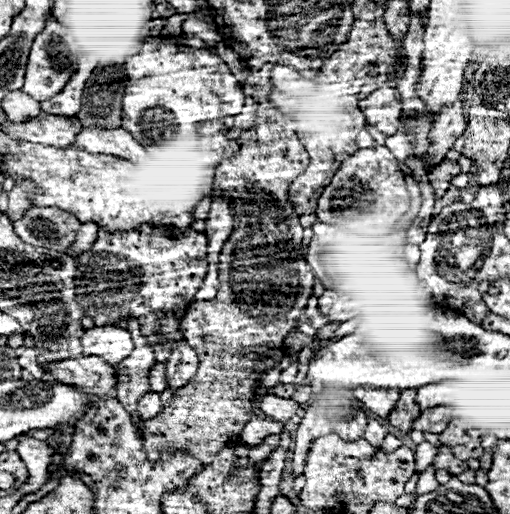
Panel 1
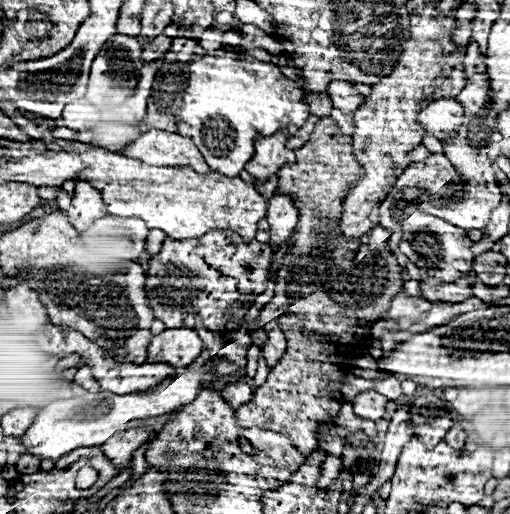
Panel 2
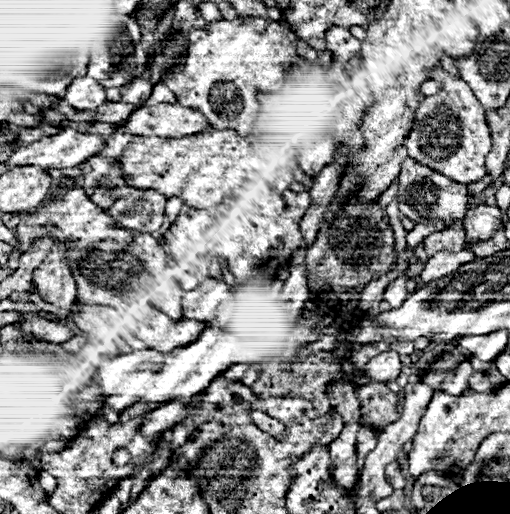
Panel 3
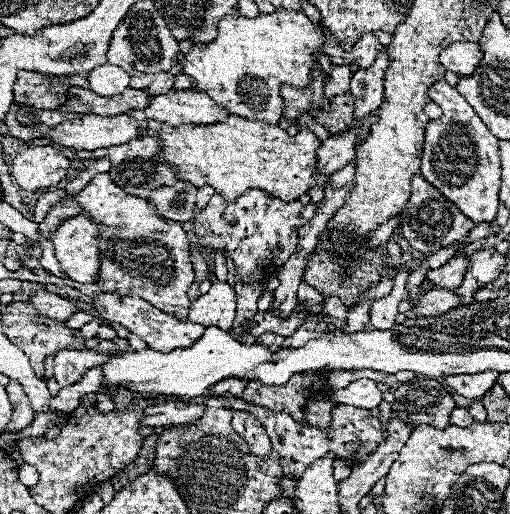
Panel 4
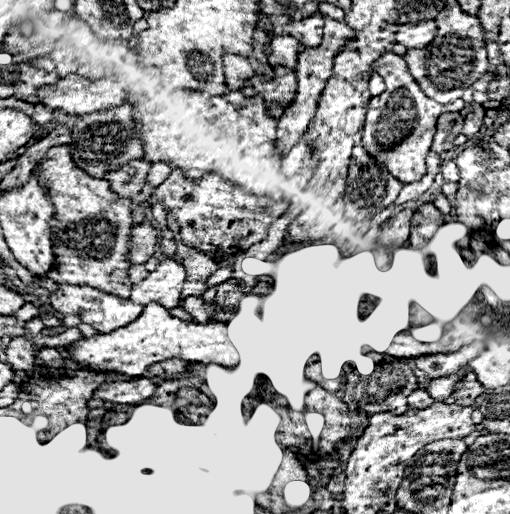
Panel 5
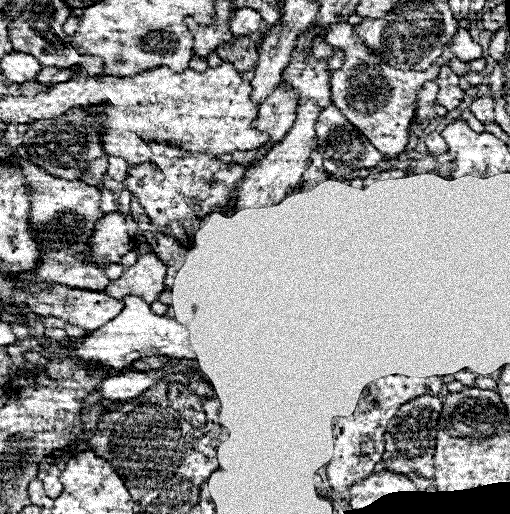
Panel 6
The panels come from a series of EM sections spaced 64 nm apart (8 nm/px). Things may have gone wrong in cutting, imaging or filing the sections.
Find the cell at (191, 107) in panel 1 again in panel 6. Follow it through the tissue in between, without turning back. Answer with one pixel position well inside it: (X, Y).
(138, 29)

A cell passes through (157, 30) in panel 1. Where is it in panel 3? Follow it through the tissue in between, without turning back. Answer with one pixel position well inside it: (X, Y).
(210, 11)

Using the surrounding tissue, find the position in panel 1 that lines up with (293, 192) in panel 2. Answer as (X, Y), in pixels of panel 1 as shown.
(234, 178)

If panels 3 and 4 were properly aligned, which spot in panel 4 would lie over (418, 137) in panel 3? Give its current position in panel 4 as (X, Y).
(430, 162)

